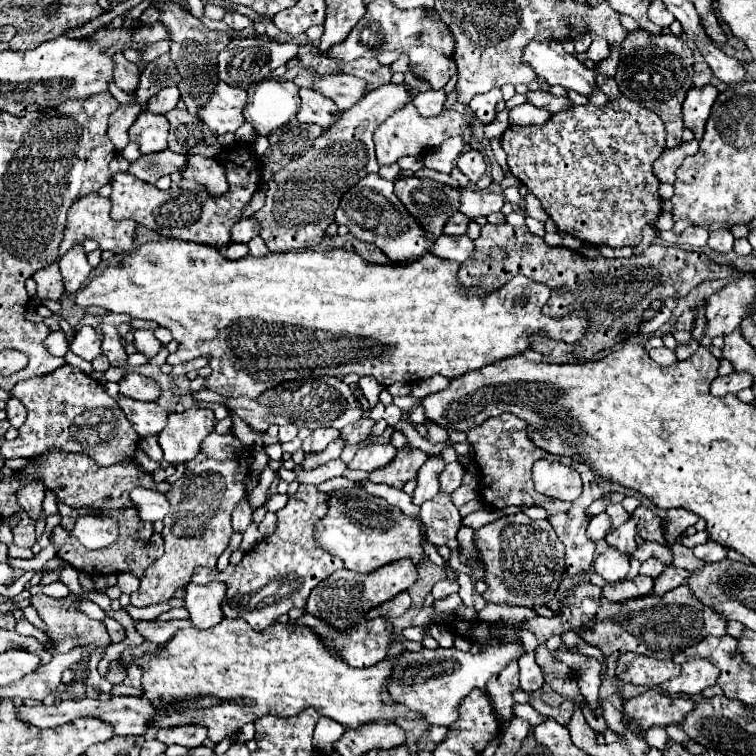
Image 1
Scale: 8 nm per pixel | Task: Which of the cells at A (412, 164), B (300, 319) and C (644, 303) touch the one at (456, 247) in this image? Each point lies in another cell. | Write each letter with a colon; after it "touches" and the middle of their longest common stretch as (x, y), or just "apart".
A: apart
B: touches (444, 258)
C: touches (471, 254)

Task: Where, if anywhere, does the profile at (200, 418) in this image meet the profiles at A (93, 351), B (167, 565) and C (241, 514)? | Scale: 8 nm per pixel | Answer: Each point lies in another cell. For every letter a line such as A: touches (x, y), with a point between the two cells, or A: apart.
A: apart
B: touches (200, 446)
C: apart

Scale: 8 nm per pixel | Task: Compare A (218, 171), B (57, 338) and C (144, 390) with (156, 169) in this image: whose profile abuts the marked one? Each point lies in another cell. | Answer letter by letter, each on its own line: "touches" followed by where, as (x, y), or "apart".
A: touches (187, 164)
B: apart
C: apart

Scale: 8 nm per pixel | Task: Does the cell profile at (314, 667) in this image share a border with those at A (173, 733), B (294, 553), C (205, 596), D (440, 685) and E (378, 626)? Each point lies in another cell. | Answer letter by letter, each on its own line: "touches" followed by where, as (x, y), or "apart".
A: touches (187, 723)
B: touches (249, 624)
C: touches (209, 626)
D: touches (397, 700)
E: touches (336, 649)

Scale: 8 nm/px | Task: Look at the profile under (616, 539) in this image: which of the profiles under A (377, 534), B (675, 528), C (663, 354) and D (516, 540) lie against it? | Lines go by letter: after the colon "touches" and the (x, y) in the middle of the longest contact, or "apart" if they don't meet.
A: apart
B: apart
C: apart
D: apart

